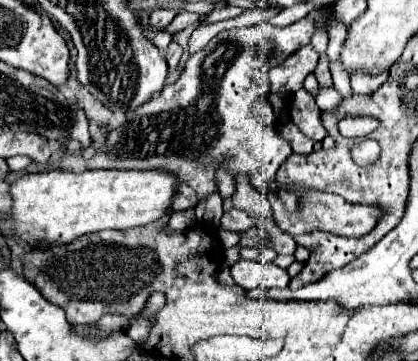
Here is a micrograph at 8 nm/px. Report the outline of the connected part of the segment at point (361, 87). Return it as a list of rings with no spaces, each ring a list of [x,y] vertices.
[[[384,69],[384,73],[378,73],[378,75],[372,75],[372,77],[368,77],[368,73],[354,73],[354,75],[350,77],[350,81],[352,81],[352,91],[354,91],[354,93],[362,93],[362,95],[374,93],[374,91],[388,79],[388,71],[390,71],[390,69]]]

